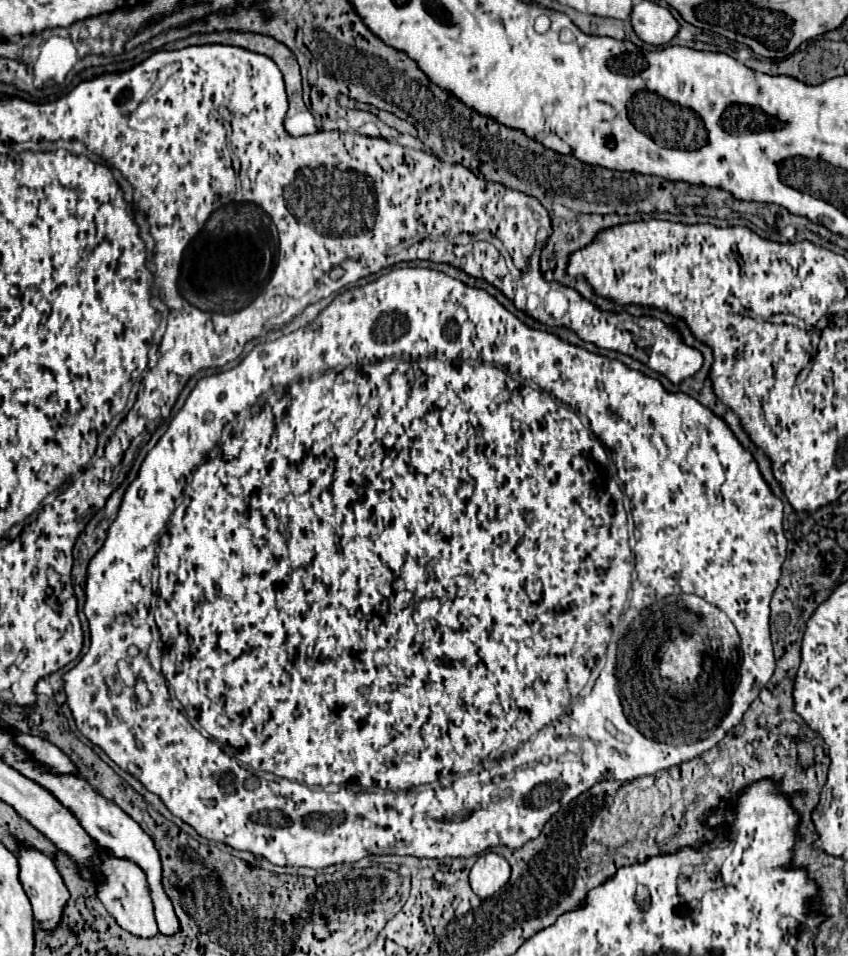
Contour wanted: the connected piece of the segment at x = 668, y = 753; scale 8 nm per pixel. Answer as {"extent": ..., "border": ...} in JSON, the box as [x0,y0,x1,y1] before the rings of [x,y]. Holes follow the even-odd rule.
{"extent":[64,266,786,869],"border":[[[406,266],[406,267],[400,267],[400,269],[392,269],[392,271],[390,271],[390,273],[384,273],[384,275],[380,275],[380,277],[378,277],[378,279],[376,279],[376,281],[372,281],[372,283],[368,283],[368,285],[362,285],[362,287],[354,287],[354,289],[348,289],[348,291],[344,291],[344,293],[340,293],[340,295],[338,295],[338,297],[336,297],[336,299],[334,299],[334,301],[332,301],[332,303],[330,303],[330,305],[328,305],[328,307],[326,307],[326,309],[324,309],[324,311],[322,311],[322,313],[320,313],[320,315],[318,315],[318,317],[316,317],[316,319],[314,319],[314,323],[312,323],[312,325],[310,325],[310,327],[302,327],[302,329],[298,329],[298,331],[294,331],[294,333],[288,333],[288,335],[282,335],[282,337],[280,337],[280,339],[276,339],[276,341],[268,341],[268,343],[260,343],[260,345],[256,345],[256,347],[254,347],[254,349],[252,349],[252,351],[250,351],[250,353],[248,353],[248,355],[246,355],[246,357],[244,357],[244,359],[242,359],[242,361],[240,361],[240,365],[236,365],[236,367],[234,367],[234,369],[228,369],[228,371],[222,371],[222,373],[216,373],[216,375],[210,375],[210,377],[204,377],[204,379],[200,379],[200,381],[198,381],[198,385],[196,385],[196,387],[194,387],[194,391],[192,391],[192,393],[190,393],[190,397],[188,397],[188,399],[186,399],[186,403],[184,403],[184,407],[182,407],[182,409],[180,409],[180,411],[178,411],[178,415],[176,415],[176,417],[174,417],[174,419],[172,419],[172,423],[170,423],[170,427],[168,427],[168,431],[166,431],[166,433],[164,433],[164,435],[162,435],[162,437],[160,437],[160,441],[158,441],[158,443],[156,443],[156,447],[154,447],[154,449],[152,449],[152,451],[150,451],[150,453],[148,453],[148,455],[146,455],[146,459],[144,459],[144,463],[142,463],[142,467],[140,467],[140,473],[138,473],[138,477],[136,477],[136,481],[132,481],[132,485],[130,485],[130,487],[128,487],[128,489],[126,489],[126,493],[124,493],[124,499],[122,499],[122,505],[120,505],[120,511],[118,511],[118,517],[116,517],[116,521],[114,521],[114,523],[112,523],[112,525],[110,525],[110,531],[108,531],[108,539],[106,539],[106,541],[104,541],[104,545],[102,545],[102,549],[100,549],[100,551],[98,551],[98,553],[96,553],[96,555],[94,555],[94,557],[92,557],[92,561],[90,561],[90,565],[88,565],[88,579],[86,579],[86,605],[84,605],[84,613],[86,613],[86,617],[88,617],[88,623],[90,623],[90,635],[92,635],[92,641],[90,641],[90,649],[88,649],[88,653],[86,653],[86,655],[84,655],[84,657],[82,657],[82,659],[80,659],[80,663],[78,663],[78,665],[76,665],[76,667],[72,667],[72,669],[70,669],[70,671],[68,671],[68,673],[66,673],[66,675],[64,675],[64,689],[66,689],[66,695],[68,695],[68,707],[70,707],[70,709],[72,709],[72,715],[74,715],[74,721],[76,721],[76,727],[78,727],[78,731],[80,731],[80,733],[82,733],[82,735],[84,735],[84,737],[88,737],[88,739],[90,739],[90,741],[92,741],[92,743],[94,743],[94,745],[98,745],[98,747],[100,747],[100,749],[102,749],[102,751],[104,751],[104,753],[106,753],[106,755],[108,755],[108,757],[110,757],[110,759],[112,759],[112,761],[114,761],[114,763],[116,763],[116,765],[118,765],[118,767],[120,767],[120,769],[122,769],[122,771],[128,771],[128,773],[130,773],[130,775],[134,775],[134,777],[136,777],[136,779],[138,779],[138,781],[140,781],[140,783],[142,783],[142,785],[144,785],[144,787],[146,787],[146,789],[148,789],[148,791],[150,791],[150,793],[154,793],[154,795],[158,795],[158,797],[160,797],[160,799],[162,799],[162,803],[164,803],[164,805],[166,805],[166,807],[168,807],[168,809],[170,809],[170,813],[174,813],[174,815],[176,815],[176,817],[180,817],[180,819],[182,819],[182,821],[184,821],[184,823],[188,823],[188,825],[190,825],[190,827],[194,827],[194,829],[196,829],[196,833],[198,833],[198,835],[202,835],[202,837],[206,837],[206,839],[210,839],[210,841],[216,841],[216,843],[226,843],[226,845],[230,845],[230,847],[232,847],[232,849],[240,849],[240,851],[252,851],[252,853],[254,853],[254,855],[262,855],[262,857],[266,857],[266,859],[268,859],[268,861],[270,861],[270,863],[274,863],[274,865],[292,865],[292,867],[300,867],[300,865],[304,865],[304,867],[314,867],[314,869],[320,869],[320,867],[328,867],[328,865],[336,865],[336,863],[354,863],[354,861],[360,861],[360,859],[362,859],[362,857],[366,857],[366,855],[416,855],[416,857],[419,857],[419,858],[424,858],[424,857],[426,857],[426,858],[436,858],[436,859],[443,859],[443,858],[446,858],[446,857],[452,857],[452,858],[458,858],[458,857],[465,857],[465,858],[468,858],[468,857],[472,857],[472,855],[478,855],[478,853],[482,853],[482,851],[486,851],[486,849],[490,849],[490,847],[496,847],[496,845],[506,845],[506,847],[520,847],[520,845],[524,845],[524,843],[526,843],[526,841],[530,841],[530,839],[532,839],[532,837],[538,837],[538,833],[540,833],[540,829],[542,829],[542,827],[544,827],[544,823],[546,823],[546,821],[548,821],[548,819],[550,819],[550,817],[552,817],[552,815],[554,815],[554,813],[556,813],[556,811],[560,811],[560,809],[564,809],[564,807],[566,807],[566,805],[568,805],[568,803],[570,803],[570,801],[572,801],[572,799],[574,799],[574,797],[578,797],[578,795],[580,795],[580,793],[582,793],[582,791],[586,791],[586,789],[590,789],[590,787],[592,787],[592,785],[594,785],[594,783],[596,783],[596,781],[602,781],[602,779],[618,779],[618,781],[630,781],[630,779],[636,779],[636,777],[642,777],[642,775],[652,775],[652,773],[656,773],[656,771],[660,771],[660,769],[666,769],[666,767],[672,767],[672,765],[678,765],[678,763],[684,763],[684,761],[690,761],[690,759],[694,759],[694,757],[698,757],[698,755],[702,755],[702,753],[704,753],[704,751],[708,751],[708,749],[712,749],[712,747],[714,747],[714,745],[716,745],[716,743],[718,743],[718,741],[722,741],[722,737],[724,737],[724,735],[726,735],[726,733],[728,733],[728,731],[730,731],[730,729],[732,729],[732,727],[736,727],[736,725],[738,725],[738,723],[740,723],[740,721],[742,721],[742,715],[744,715],[744,713],[746,713],[746,709],[748,709],[748,707],[750,707],[750,703],[752,703],[752,701],[754,701],[754,699],[756,699],[756,697],[758,697],[758,693],[760,693],[760,689],[762,689],[762,687],[764,687],[764,685],[766,685],[766,683],[768,683],[768,679],[770,679],[770,677],[772,677],[772,673],[774,673],[774,655],[772,655],[772,641],[770,641],[770,599],[772,599],[772,593],[774,593],[774,589],[776,589],[776,585],[778,585],[778,579],[780,579],[780,567],[782,567],[782,563],[784,563],[784,559],[786,559],[786,537],[784,537],[784,531],[782,531],[782,507],[784,507],[784,505],[782,505],[782,501],[780,501],[780,499],[778,499],[778,497],[776,497],[776,495],[774,495],[774,493],[772,493],[772,489],[770,489],[770,485],[768,485],[768,483],[766,483],[766,481],[764,481],[764,477],[762,477],[762,473],[760,473],[760,469],[758,469],[758,463],[756,463],[756,461],[754,461],[754,457],[752,457],[752,455],[750,455],[750,453],[748,453],[748,451],[746,451],[746,449],[744,449],[744,447],[742,447],[742,445],[740,445],[740,441],[738,441],[738,439],[736,439],[736,435],[734,435],[734,433],[732,433],[732,429],[730,429],[730,427],[728,427],[728,423],[726,423],[726,421],[724,421],[724,419],[722,419],[722,417],[718,417],[718,415],[714,415],[714,413],[712,413],[712,411],[710,411],[710,409],[708,409],[708,407],[704,407],[704,405],[702,405],[702,403],[698,403],[698,401],[696,401],[696,399],[694,399],[694,397],[688,397],[688,395],[686,395],[686,393],[668,393],[668,391],[666,391],[666,389],[664,389],[664,387],[662,387],[662,383],[660,383],[660,381],[658,381],[658,379],[652,379],[652,377],[648,377],[648,375],[644,375],[644,373],[640,373],[640,371],[636,371],[636,369],[630,369],[630,367],[626,367],[626,365],[624,365],[624,363],[622,363],[622,361],[618,361],[618,359],[608,359],[608,357],[602,357],[602,355],[596,355],[596,353],[590,353],[590,351],[588,351],[588,349],[584,349],[584,347],[576,347],[576,345],[570,345],[570,343],[568,343],[568,341],[564,341],[564,339],[560,339],[560,337],[558,337],[558,335],[552,335],[552,333],[548,333],[548,331],[538,331],[538,329],[530,329],[530,327],[526,327],[526,325],[524,325],[524,323],[522,323],[522,321],[520,321],[520,319],[518,319],[518,317],[516,317],[516,315],[512,315],[512,313],[510,313],[510,311],[508,311],[508,309],[504,309],[504,307],[502,307],[502,305],[500,305],[500,303],[498,303],[498,301],[496,301],[496,299],[494,299],[494,297],[492,297],[492,295],[490,295],[490,293],[486,293],[486,291],[484,291],[484,289],[476,289],[476,287],[470,287],[470,285],[466,285],[466,283],[462,283],[462,281],[458,281],[458,279],[452,279],[452,277],[450,277],[450,275],[446,275],[446,273],[440,273],[440,271],[434,271],[434,269],[422,269],[422,267],[408,267],[408,266]],[[610,421],[614,421],[614,427],[612,427],[612,429],[616,429],[616,437],[618,437],[618,433],[620,433],[620,439],[624,439],[624,441],[626,441],[626,445],[630,445],[630,447],[640,447],[640,453],[638,453],[638,455],[640,455],[640,471],[624,471],[624,455],[606,455],[606,453],[608,453],[608,425],[610,425]],[[616,479],[620,479],[620,481],[622,481],[622,483],[624,483],[624,485],[625,485],[625,492],[626,492],[626,494],[627,494],[627,496],[628,496],[628,497],[629,497],[629,499],[630,499],[630,509],[631,509],[631,514],[632,514],[632,517],[633,517],[633,519],[634,519],[634,533],[636,533],[636,541],[628,541],[628,529],[626,529],[626,511],[624,511],[624,507],[622,507],[622,491],[620,491],[620,487],[618,487],[618,481],[616,481]],[[154,567],[158,567],[158,571],[160,571],[160,573],[158,573],[158,595],[156,595],[156,609],[154,609],[154,619],[156,619],[156,627],[158,627],[158,631],[157,631],[157,632],[158,632],[158,633],[160,633],[160,643],[162,643],[162,654],[161,654],[161,651],[160,651],[160,657],[159,657],[159,658],[158,658],[158,657],[157,657],[157,651],[156,651],[156,650],[157,650],[157,649],[156,649],[156,648],[157,648],[157,647],[158,647],[158,651],[159,651],[159,646],[158,646],[158,643],[157,643],[157,644],[152,644],[152,639],[153,639],[153,632],[152,632],[152,630],[153,630],[153,629],[152,629],[152,628],[150,628],[150,629],[148,629],[148,627],[150,627],[150,626],[149,626],[149,624],[148,624],[148,623],[146,623],[146,617],[148,617],[148,611],[150,611],[150,601],[152,601],[152,597],[154,597],[154,589],[152,589],[152,573],[154,573]],[[680,593],[694,593],[694,595],[698,595],[698,597],[702,597],[702,599],[706,599],[706,601],[708,601],[708,603],[712,603],[712,605],[716,605],[716,607],[718,607],[718,609],[722,609],[722,611],[724,611],[724,613],[726,613],[726,615],[728,615],[728,617],[730,617],[730,619],[732,619],[732,623],[734,623],[734,625],[736,625],[736,629],[738,629],[738,633],[740,633],[740,639],[742,639],[742,667],[740,667],[740,683],[738,683],[738,687],[736,687],[736,691],[734,691],[734,687],[732,687],[732,689],[728,689],[728,687],[730,687],[730,685],[726,685],[726,687],[714,687],[714,689],[712,689],[712,687],[710,687],[710,693],[708,693],[708,699],[706,699],[706,691],[702,691],[702,693],[700,693],[700,699],[698,699],[698,705],[696,705],[696,709],[694,709],[694,711],[692,711],[692,713],[694,713],[694,717],[692,717],[692,719],[688,719],[688,735],[690,735],[690,737],[692,737],[692,735],[696,735],[696,737],[694,737],[694,739],[690,739],[690,737],[688,737],[688,739],[686,739],[686,705],[674,705],[674,707],[672,707],[672,709],[670,709],[670,707],[668,707],[668,717],[674,717],[674,723],[672,723],[672,725],[668,725],[668,743],[658,743],[658,741],[654,741],[654,739],[646,739],[646,737],[644,737],[644,735],[642,735],[642,733],[640,733],[640,731],[638,731],[638,729],[636,729],[636,727],[632,727],[632,725],[630,725],[630,723],[628,723],[628,719],[626,719],[626,717],[624,717],[624,713],[622,713],[622,703],[620,703],[620,697],[618,697],[618,691],[616,691],[616,684],[617,684],[617,679],[616,679],[616,677],[614,677],[614,667],[616,667],[616,661],[617,661],[617,649],[618,649],[618,640],[620,640],[620,639],[621,639],[621,638],[622,638],[622,637],[623,637],[623,636],[624,636],[624,634],[625,634],[625,633],[626,633],[626,632],[627,632],[627,631],[628,631],[628,626],[629,626],[629,624],[630,624],[630,621],[632,621],[632,619],[634,619],[634,618],[635,618],[635,617],[636,617],[636,616],[637,616],[637,615],[638,615],[638,614],[639,614],[639,613],[640,613],[640,612],[641,612],[641,611],[642,611],[642,610],[643,610],[643,609],[644,609],[644,607],[646,607],[646,605],[648,605],[648,603],[650,603],[650,601],[654,601],[654,599],[660,599],[660,597],[666,597],[666,595],[680,595]],[[118,615],[130,615],[130,621],[126,621],[126,623],[122,623],[122,625],[120,625],[120,623],[116,623],[116,621],[114,621],[114,619],[116,619],[116,617],[118,617]],[[130,645],[136,645],[136,647],[138,647],[138,649],[139,649],[139,650],[140,650],[140,652],[139,652],[139,655],[138,655],[138,656],[136,656],[136,657],[134,657],[134,658],[132,658],[132,657],[130,657],[130,655],[128,655],[128,647],[130,647]],[[118,659],[126,659],[126,661],[128,661],[128,663],[130,663],[130,667],[131,667],[131,669],[132,669],[132,671],[133,671],[133,673],[134,673],[134,674],[135,674],[135,676],[136,676],[136,677],[137,677],[137,678],[140,678],[140,679],[142,679],[142,680],[143,680],[143,681],[144,681],[144,682],[145,682],[145,683],[146,683],[146,685],[147,685],[147,688],[148,688],[148,690],[149,690],[149,692],[150,692],[150,693],[151,693],[151,697],[152,697],[152,699],[150,699],[150,703],[148,703],[148,705],[140,705],[140,704],[139,704],[139,705],[136,705],[136,709],[134,709],[134,710],[133,710],[133,707],[132,707],[132,697],[133,697],[133,688],[131,688],[131,687],[127,687],[127,686],[126,686],[126,685],[125,685],[125,684],[124,684],[124,683],[123,683],[123,681],[122,681],[122,680],[121,680],[121,678],[120,678],[120,677],[119,677],[119,675],[118,675],[118,670],[117,670],[117,663],[118,663]],[[117,681],[118,681],[118,682],[119,682],[119,683],[121,683],[121,684],[122,684],[122,690],[121,690],[121,693],[120,693],[120,694],[116,694],[116,693],[115,693],[115,692],[114,692],[114,691],[113,691],[113,690],[112,690],[112,689],[113,689],[113,687],[114,687],[114,685],[115,685],[115,683],[116,683],[116,682],[117,682]],[[164,683],[166,683],[166,684],[167,684],[167,683],[168,683],[168,684],[167,684],[167,685],[172,685],[172,689],[174,689],[174,693],[176,693],[176,699],[178,699],[178,701],[180,701],[180,703],[182,703],[182,707],[184,707],[184,711],[180,711],[180,709],[176,709],[176,707],[172,707],[172,701],[170,701],[170,699],[171,699],[171,696],[170,696],[170,695],[168,695],[168,689],[162,689],[162,685],[163,685],[163,684],[164,684]],[[532,791],[540,791],[540,809],[534,809],[534,807],[532,807],[532,803],[530,803],[530,795],[532,795]]]}

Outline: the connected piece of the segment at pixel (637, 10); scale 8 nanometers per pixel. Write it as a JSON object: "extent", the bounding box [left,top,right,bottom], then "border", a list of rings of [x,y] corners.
{"extent":[630,1,678,45],"border":[[[640,1],[632,7],[630,23],[634,33],[650,45],[664,45],[678,33],[678,21],[670,9],[654,1]]]}

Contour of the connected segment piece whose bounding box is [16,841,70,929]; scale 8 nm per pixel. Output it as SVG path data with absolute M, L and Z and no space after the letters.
M18 841L18 853L16 853L16 859L18 859L18 865L20 865L20 883L32 903L32 909L34 909L34 917L40 925L44 925L44 929L52 929L52 925L56 925L56 921L60 921L60 915L62 915L62 909L70 897L56 865L54 865L54 859L44 855L42 851L38 851L36 847L30 847L26 845L24 841Z

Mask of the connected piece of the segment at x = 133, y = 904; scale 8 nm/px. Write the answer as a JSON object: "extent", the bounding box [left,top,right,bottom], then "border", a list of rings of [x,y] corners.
{"extent":[88,847,158,937],"border":[[[104,847],[96,849],[98,863],[88,865],[88,871],[92,873],[96,881],[96,895],[108,909],[108,913],[118,921],[120,927],[130,931],[132,935],[138,937],[154,937],[158,933],[158,925],[154,919],[154,909],[152,909],[152,897],[148,889],[148,879],[146,873],[130,859],[126,857],[114,857],[108,853]]]}

